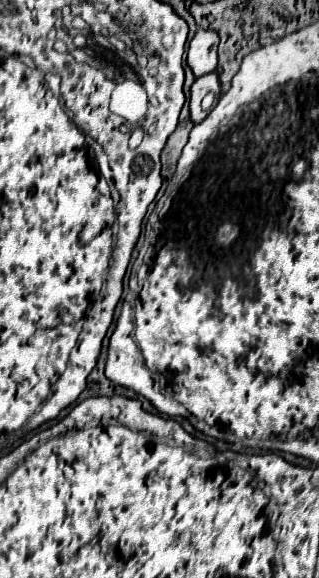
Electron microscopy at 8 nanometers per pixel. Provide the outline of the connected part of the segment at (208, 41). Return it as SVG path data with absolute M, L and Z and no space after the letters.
M199 29L189 43L187 51L187 65L191 67L195 79L207 73L213 73L217 67L217 45L219 35L215 31Z

